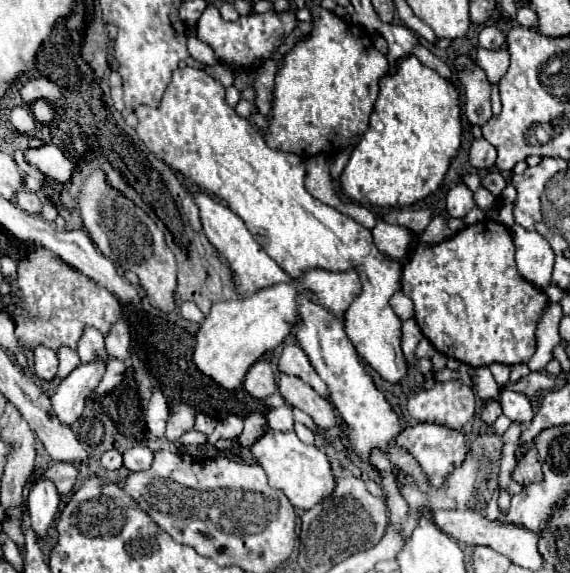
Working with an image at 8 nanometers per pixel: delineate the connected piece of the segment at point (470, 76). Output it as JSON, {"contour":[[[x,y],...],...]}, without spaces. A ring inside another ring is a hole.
{"contour":[[[466,55],[456,59],[456,71],[458,77],[464,85],[462,93],[464,93],[464,113],[468,117],[468,121],[472,125],[486,125],[492,119],[492,111],[490,111],[490,81],[486,79],[486,73],[482,73],[482,69],[470,61]]]}

